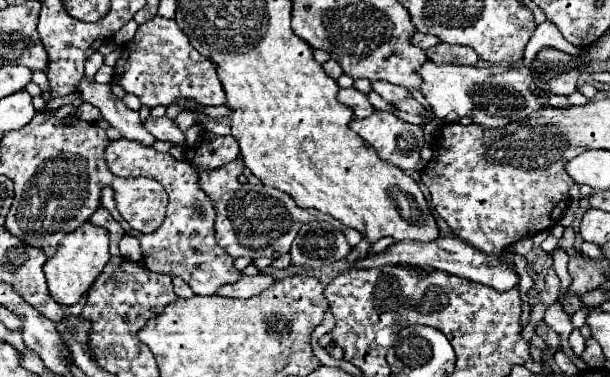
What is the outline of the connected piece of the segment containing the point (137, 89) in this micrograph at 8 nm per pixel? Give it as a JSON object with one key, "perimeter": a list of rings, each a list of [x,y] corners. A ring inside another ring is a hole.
{"perimeter":[[[155,16],[153,20],[141,24],[131,42],[125,44],[123,72],[115,78],[115,82],[121,84],[125,92],[135,94],[141,104],[149,108],[159,104],[169,106],[181,98],[193,98],[201,106],[225,104],[225,92],[211,60],[189,46],[187,36],[179,30],[173,18],[163,16]]]}

